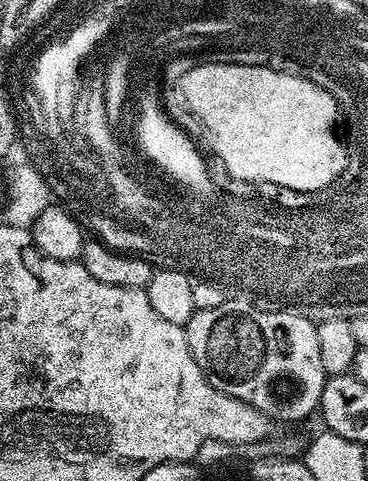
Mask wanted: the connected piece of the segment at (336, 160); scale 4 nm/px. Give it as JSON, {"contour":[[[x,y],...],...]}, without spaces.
{"contour":[[[209,61],[192,68],[178,83],[178,89],[184,94],[184,103],[200,118],[208,139],[212,142],[212,151],[220,158],[222,166],[228,170],[228,179],[237,183],[275,183],[277,187],[294,189],[295,191],[318,191],[321,187],[332,184],[332,175],[340,171],[340,163],[344,163],[344,151],[336,147],[336,139],[332,139],[332,112],[337,109],[336,99],[326,89],[314,85],[287,71],[279,71],[272,65],[253,65],[250,63],[218,63]]]}

